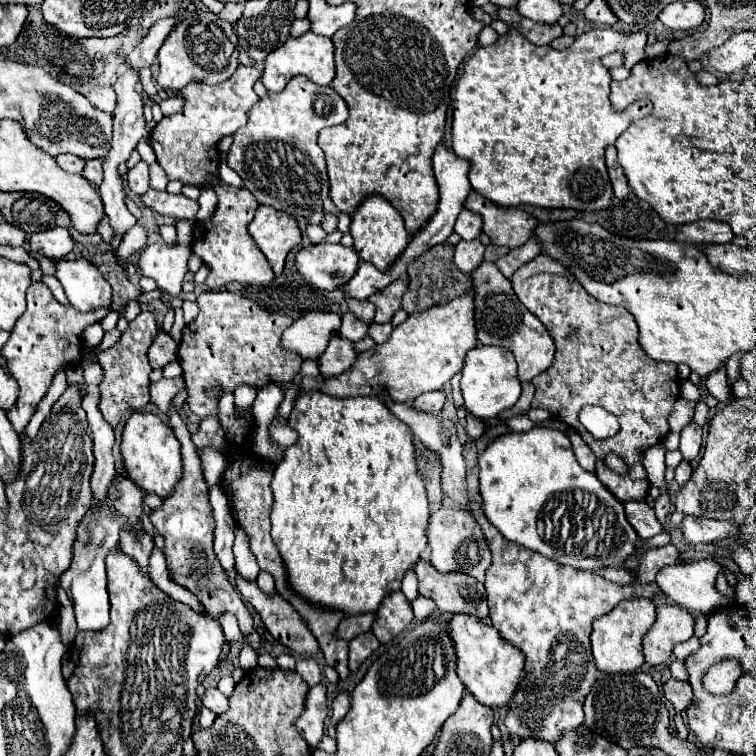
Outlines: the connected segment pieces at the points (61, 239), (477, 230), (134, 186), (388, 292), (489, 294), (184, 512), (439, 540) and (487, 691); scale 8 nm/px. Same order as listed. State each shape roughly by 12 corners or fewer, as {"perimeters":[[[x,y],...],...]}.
{"perimeters":[[[64,227],[30,235],[30,249],[52,261],[74,249],[74,239]],[[462,209],[454,231],[466,241],[482,233],[482,217]],[[148,165],[128,169],[128,185],[142,195],[148,189]],[[398,279],[374,297],[374,323],[388,323],[402,307],[408,279]],[[494,263],[474,271],[482,345],[502,345],[532,381],[554,357],[544,323]],[[174,407],[182,479],[150,511],[170,579],[210,619],[252,615],[214,555],[216,523],[196,445]],[[434,511],[430,563],[478,581],[492,557],[470,513]],[[454,615],[456,673],[476,701],[506,707],[524,657],[492,625]]]}

